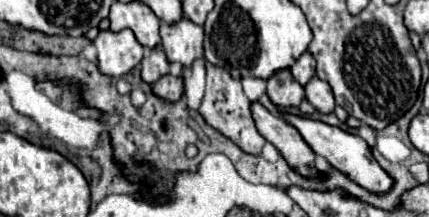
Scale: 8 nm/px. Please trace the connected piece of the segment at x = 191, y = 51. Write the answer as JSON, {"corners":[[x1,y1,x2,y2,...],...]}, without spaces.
{"corners":[[180,19,176,25,160,25,162,49,170,63,190,67,196,59,204,57,204,29,188,19]]}

